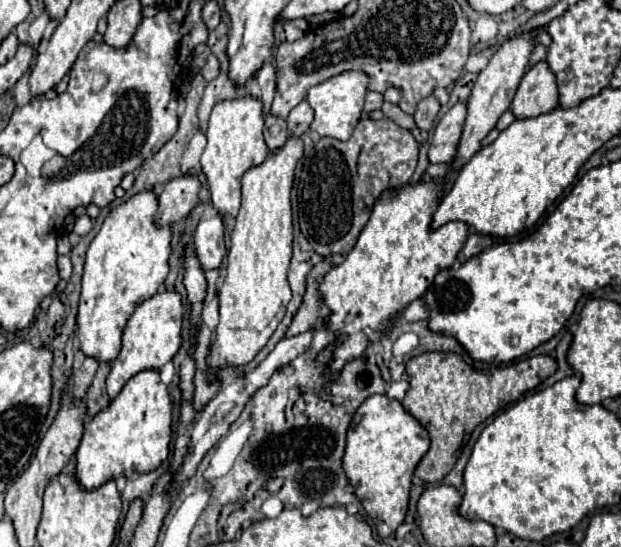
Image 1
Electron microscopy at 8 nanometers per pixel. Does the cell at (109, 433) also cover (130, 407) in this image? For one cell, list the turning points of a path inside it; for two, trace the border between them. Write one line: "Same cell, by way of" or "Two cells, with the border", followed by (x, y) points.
Same cell, by way of (125, 424)

